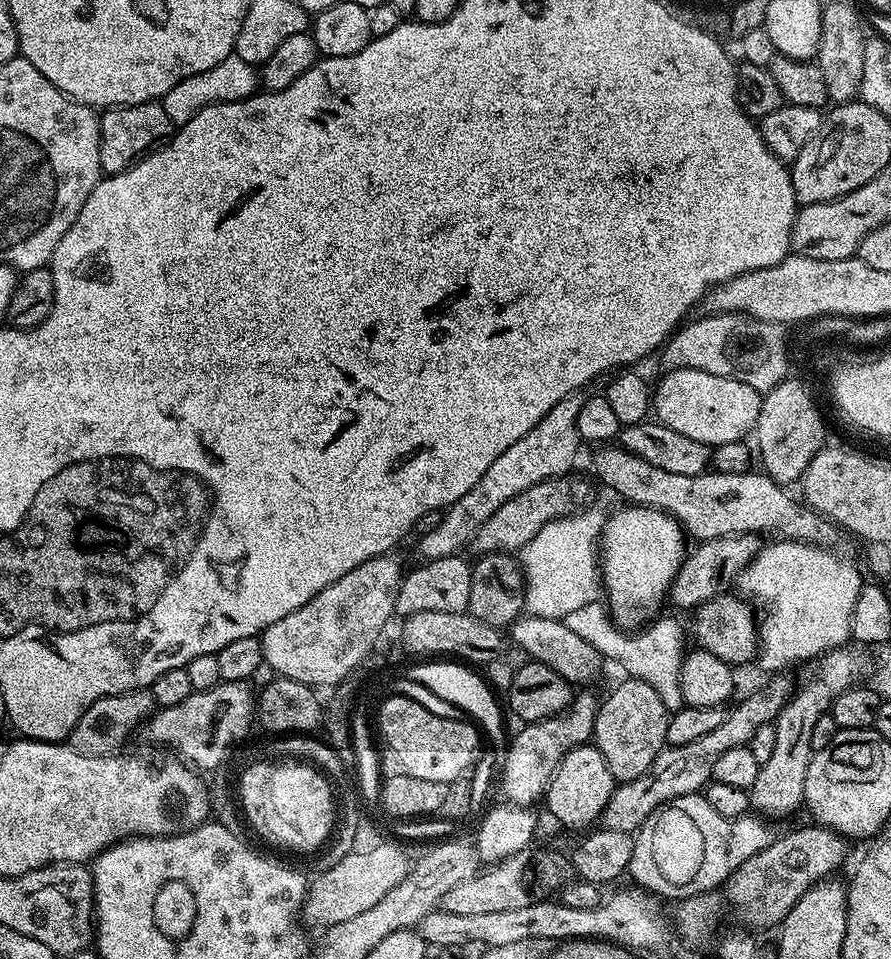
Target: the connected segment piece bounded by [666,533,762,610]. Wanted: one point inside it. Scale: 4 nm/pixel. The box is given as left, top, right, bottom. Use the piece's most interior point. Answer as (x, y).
(707, 572)

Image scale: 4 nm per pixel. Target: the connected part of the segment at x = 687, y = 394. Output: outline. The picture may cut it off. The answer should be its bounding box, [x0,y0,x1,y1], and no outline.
[654,368,761,446]

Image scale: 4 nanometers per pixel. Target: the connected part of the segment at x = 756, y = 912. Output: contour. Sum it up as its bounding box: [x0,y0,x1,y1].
[725,825,849,927]

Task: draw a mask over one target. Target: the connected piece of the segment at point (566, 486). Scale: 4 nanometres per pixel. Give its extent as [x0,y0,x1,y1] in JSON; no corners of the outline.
[474,474,592,554]

